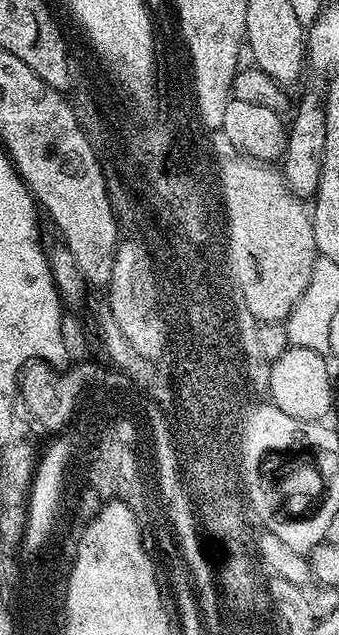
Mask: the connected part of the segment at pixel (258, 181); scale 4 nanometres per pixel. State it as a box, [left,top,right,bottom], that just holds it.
[219,156,318,323]

